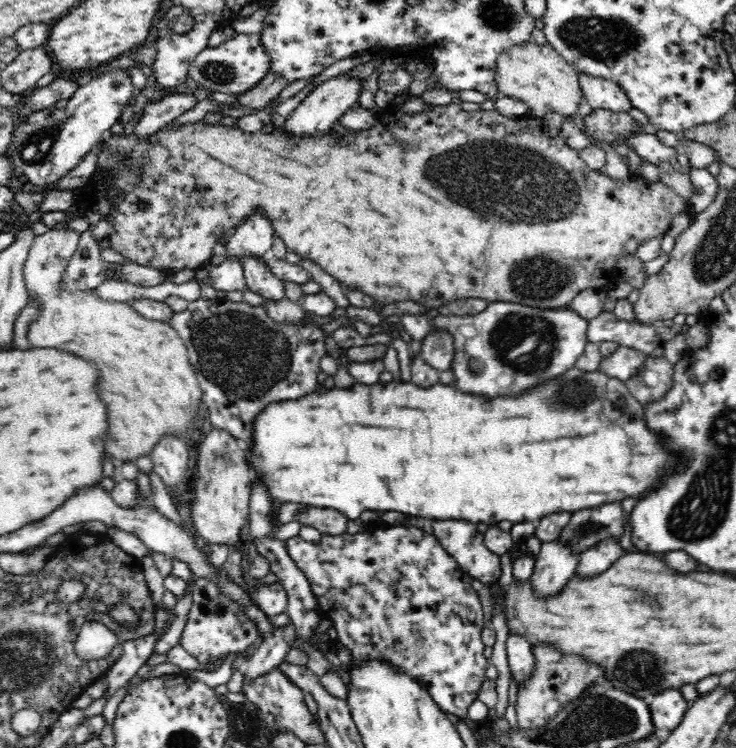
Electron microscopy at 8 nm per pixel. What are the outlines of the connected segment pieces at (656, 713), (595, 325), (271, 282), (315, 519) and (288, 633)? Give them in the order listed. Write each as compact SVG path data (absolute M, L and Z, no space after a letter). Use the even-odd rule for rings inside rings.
M668 689L657 694L648 700L648 709L650 709L650 717L652 717L652 725L655 729L664 729L672 732L683 721L684 715L690 707L690 702L686 701L679 689Z
M602 311L587 327L586 342L598 343L612 340L620 346L641 350L650 354L654 348L663 346L678 332L673 324L647 326L635 322L623 322L614 313Z
M240 256L238 261L242 265L247 286L252 292L264 296L272 301L279 301L285 297L284 283L280 280L267 263L268 256Z
M309 506L303 513L296 515L295 520L307 527L312 525L321 534L337 536L347 532L348 518L330 507Z
M289 623L286 626L278 627L262 640L242 670L244 683L252 682L252 680L276 670L283 663L296 634L294 627Z

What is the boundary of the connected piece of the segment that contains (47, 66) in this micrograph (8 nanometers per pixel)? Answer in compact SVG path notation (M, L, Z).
M45 46L23 50L2 70L1 88L12 94L25 95L36 88L43 76L54 71L57 68L53 56Z

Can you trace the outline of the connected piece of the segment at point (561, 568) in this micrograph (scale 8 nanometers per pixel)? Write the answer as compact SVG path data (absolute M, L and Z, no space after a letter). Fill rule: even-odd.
M554 541L542 544L529 579L535 596L539 600L550 600L562 594L568 581L575 576L578 562L579 558L571 554L568 546L561 546Z

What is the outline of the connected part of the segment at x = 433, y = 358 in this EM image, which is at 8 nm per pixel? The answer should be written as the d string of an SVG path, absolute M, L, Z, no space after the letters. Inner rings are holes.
M438 332L430 334L421 340L420 357L430 365L430 367L441 372L450 369L452 362L452 337L448 332Z

